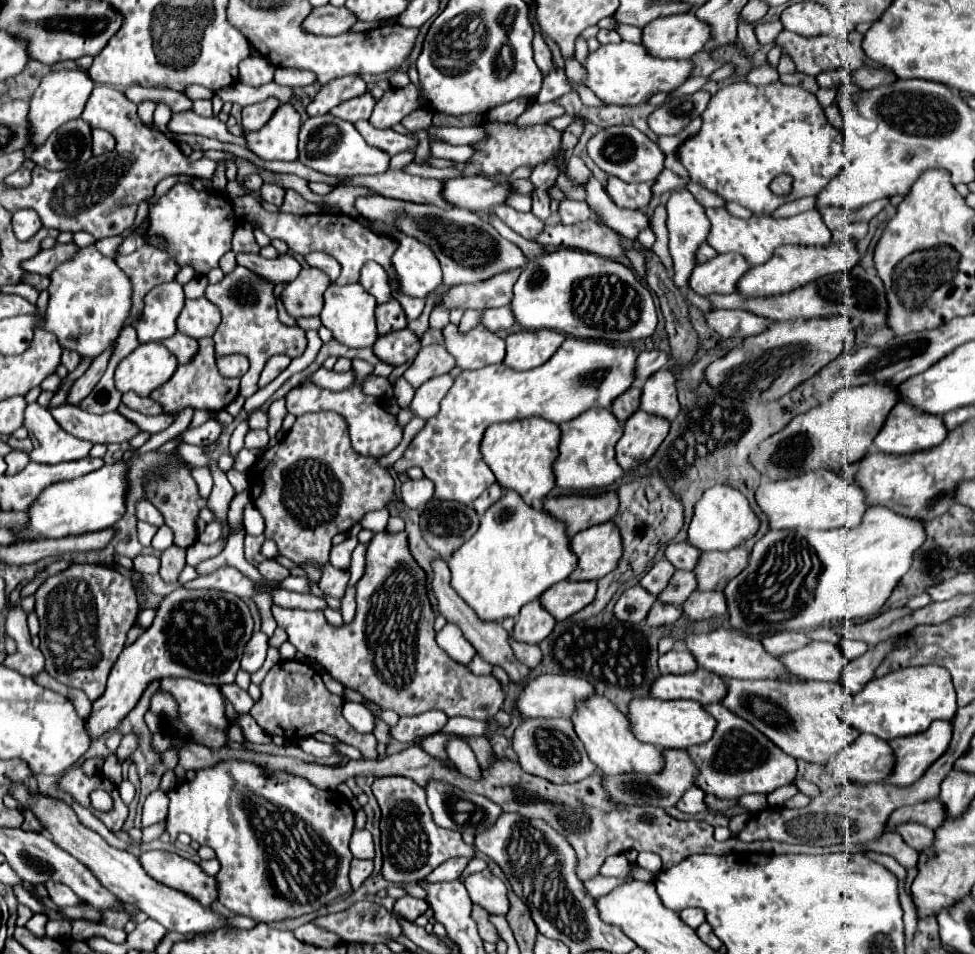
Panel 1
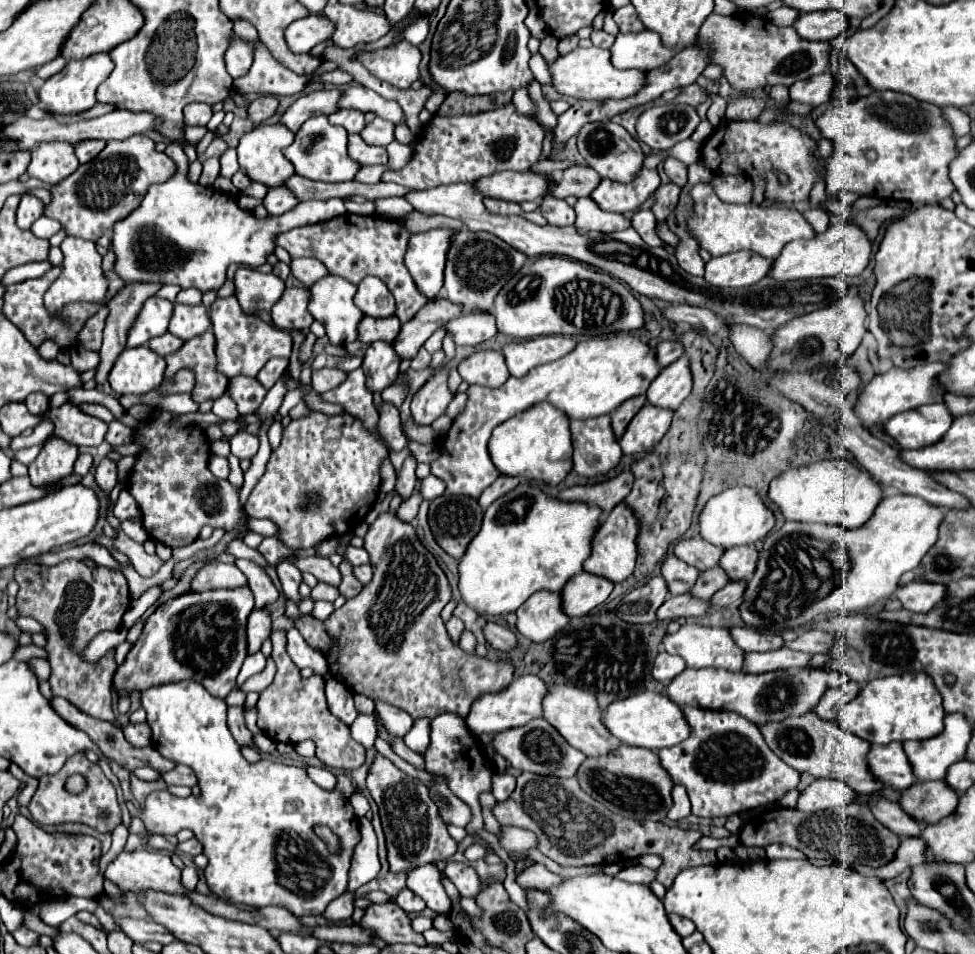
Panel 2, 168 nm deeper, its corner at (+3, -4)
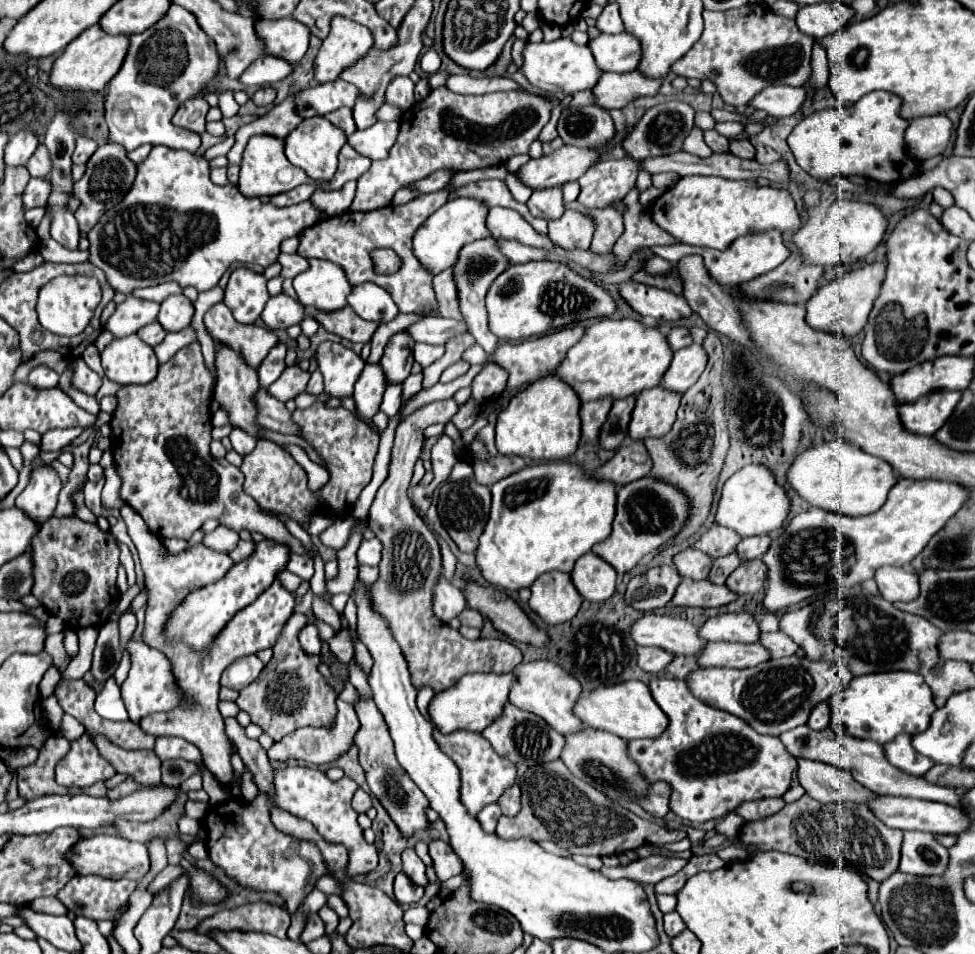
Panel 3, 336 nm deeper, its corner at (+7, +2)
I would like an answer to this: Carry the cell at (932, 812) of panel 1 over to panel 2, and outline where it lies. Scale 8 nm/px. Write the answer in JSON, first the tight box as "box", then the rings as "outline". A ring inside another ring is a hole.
{"box":[900,782,958,824],"outline":[[[916,782],[902,790],[900,804],[904,812],[926,824],[940,822],[958,806],[958,792],[942,782]]]}

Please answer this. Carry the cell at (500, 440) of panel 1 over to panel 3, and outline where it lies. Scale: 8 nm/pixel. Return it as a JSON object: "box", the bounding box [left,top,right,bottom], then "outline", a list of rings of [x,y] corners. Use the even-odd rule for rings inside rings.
{"box":[496,376,580,460],"outline":[[[546,376],[516,394],[496,420],[496,448],[502,456],[522,456],[530,460],[566,460],[576,452],[580,436],[580,400],[560,378]]]}

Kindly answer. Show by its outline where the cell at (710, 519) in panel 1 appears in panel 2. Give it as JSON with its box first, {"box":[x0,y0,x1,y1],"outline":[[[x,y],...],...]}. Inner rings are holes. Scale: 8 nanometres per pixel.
{"box":[700,486,776,548],"outline":[[[734,486],[708,500],[706,508],[700,514],[700,534],[708,542],[714,542],[722,548],[734,548],[742,544],[754,544],[762,540],[776,524],[774,512],[764,504],[754,488]]]}

